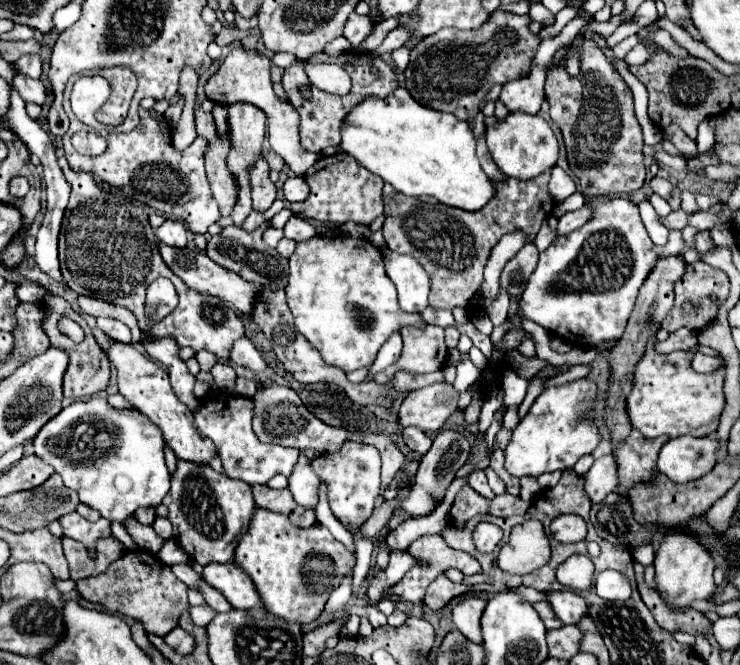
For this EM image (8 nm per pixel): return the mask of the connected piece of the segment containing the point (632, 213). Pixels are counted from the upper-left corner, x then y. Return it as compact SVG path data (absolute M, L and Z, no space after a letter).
M600 196L590 198L588 206L592 208L592 218L582 228L568 236L556 238L544 252L540 252L540 262L520 298L520 310L524 318L530 318L578 348L592 348L608 340L618 340L624 334L640 284L644 282L644 276L648 276L648 268L652 268L660 254L672 254L666 246L656 246L650 240L644 222L640 220L638 206L628 198Z

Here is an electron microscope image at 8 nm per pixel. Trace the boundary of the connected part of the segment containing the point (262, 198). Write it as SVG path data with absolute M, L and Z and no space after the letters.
M264 158L256 162L256 166L250 172L250 182L252 182L252 202L254 210L266 210L276 198L276 186L268 178L268 164Z

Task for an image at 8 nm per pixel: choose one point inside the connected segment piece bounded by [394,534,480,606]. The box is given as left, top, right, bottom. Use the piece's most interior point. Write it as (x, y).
(433, 555)

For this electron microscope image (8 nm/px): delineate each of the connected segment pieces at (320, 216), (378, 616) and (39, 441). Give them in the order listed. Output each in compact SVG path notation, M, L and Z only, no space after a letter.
M338 152L334 156L322 156L306 174L304 174L310 196L304 202L292 203L291 211L294 215L306 219L318 220L322 224L344 224L344 222L356 222L368 226L378 216L384 214L382 204L382 180L380 176L368 172L366 168L360 168L352 156Z
M352 605L346 608L346 612L350 615L366 617L373 628L378 628L387 624L387 617L382 612L380 612L376 606Z
M90 398L88 402L74 402L72 406L64 408L56 418L58 420L54 422L64 422L64 418L68 418L68 422L96 418L106 428L114 430L114 436L118 442L114 448L108 448L104 456L98 456L98 458L88 456L80 462L74 462L66 456L60 456L60 452L56 452L54 442L50 442L54 452L48 448L48 426L44 426L32 440L34 454L42 458L46 464L50 464L62 476L68 488L78 492L80 502L96 508L102 514L102 518L118 520L118 522L130 516L138 506L152 506L152 508L160 506L162 498L170 490L170 474L162 452L162 446L164 446L162 432L160 428L156 428L156 424L152 424L152 420L146 414L136 410L116 410L108 406L106 400L102 398Z

